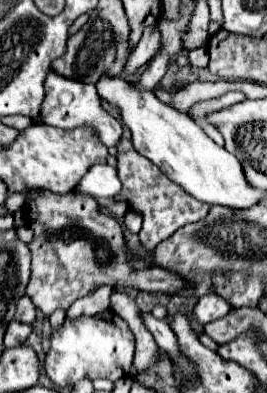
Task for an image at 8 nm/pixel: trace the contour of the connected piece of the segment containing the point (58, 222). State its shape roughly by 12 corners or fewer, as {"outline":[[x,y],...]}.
{"outline":[[35,188],[27,296],[49,318],[99,286],[173,294],[135,270],[89,194]]}

